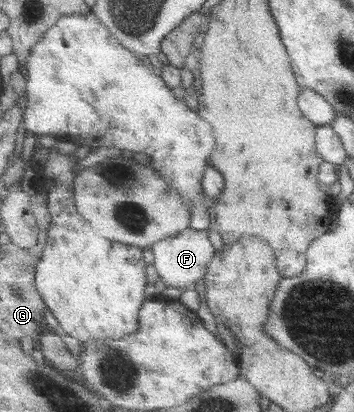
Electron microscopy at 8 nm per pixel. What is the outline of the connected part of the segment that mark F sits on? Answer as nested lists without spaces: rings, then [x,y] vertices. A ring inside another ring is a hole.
[[[192,227],[184,230],[177,237],[164,239],[156,243],[152,250],[155,253],[154,267],[159,277],[170,287],[177,287],[181,290],[190,290],[196,287],[196,283],[205,279],[208,274],[208,266],[216,258],[216,247],[210,241],[208,230],[194,229]]]

